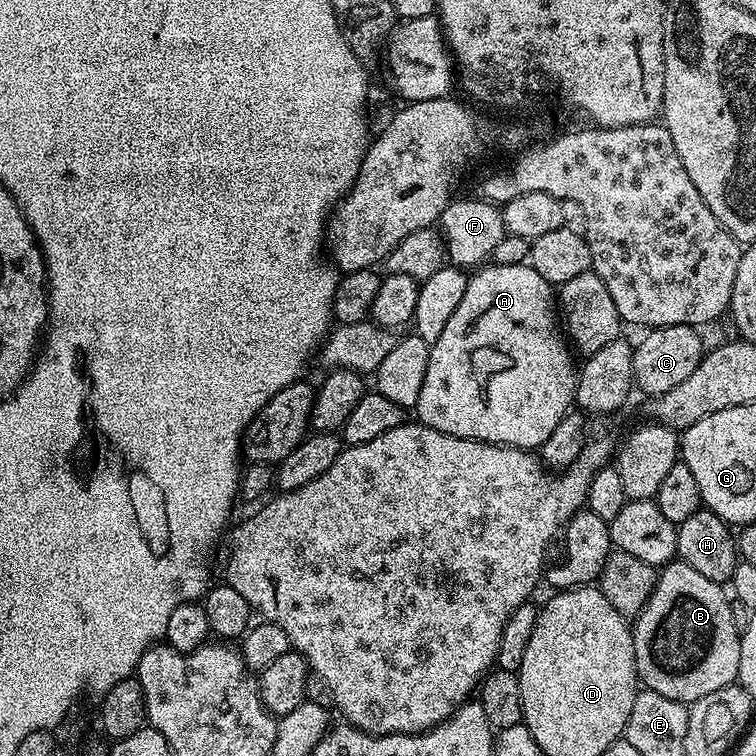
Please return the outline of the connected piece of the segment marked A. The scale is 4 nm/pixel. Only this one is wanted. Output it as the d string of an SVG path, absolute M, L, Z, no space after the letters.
M492 262L473 272L467 277L468 285L465 294L458 302L454 314L450 315L450 320L446 323L442 336L430 345L426 378L422 381L421 393L418 394L414 412L420 415L417 416L419 423L430 426L447 436L457 436L487 444L505 444L507 448L538 450L546 442L546 438L550 438L551 432L558 427L558 422L562 422L562 418L568 415L576 398L578 368L576 364L572 365L573 353L570 351L565 333L558 323L556 309L558 300L554 295L553 285L548 284L546 278L542 278L542 274L538 274L538 270L534 270L532 265L527 262L516 265L502 265Z

